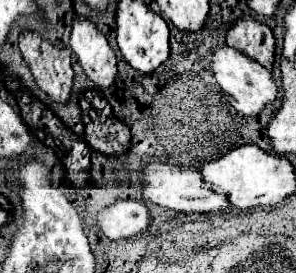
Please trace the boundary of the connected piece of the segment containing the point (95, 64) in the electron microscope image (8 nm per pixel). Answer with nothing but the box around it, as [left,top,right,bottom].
[70,17,116,87]

